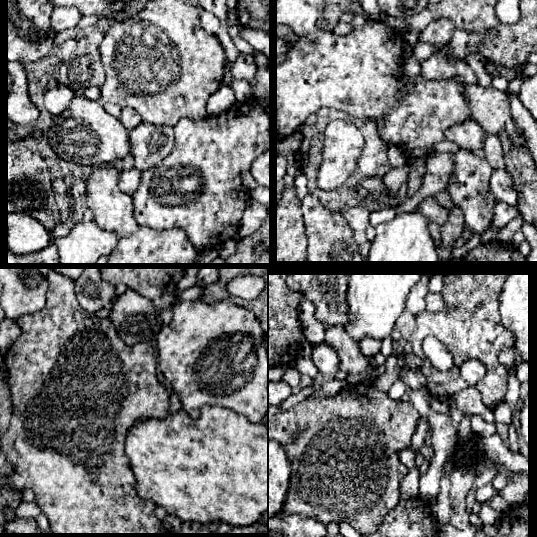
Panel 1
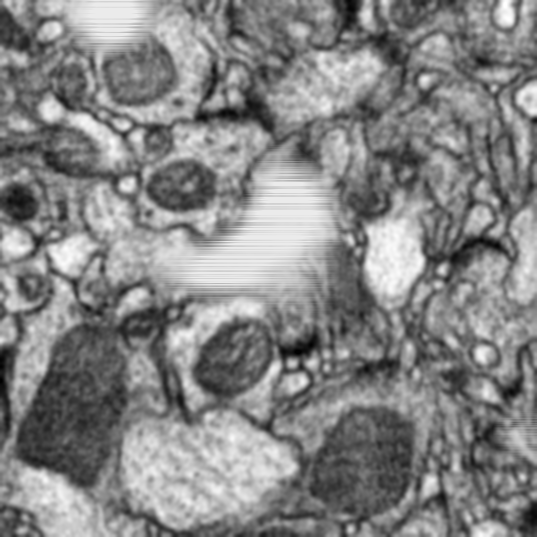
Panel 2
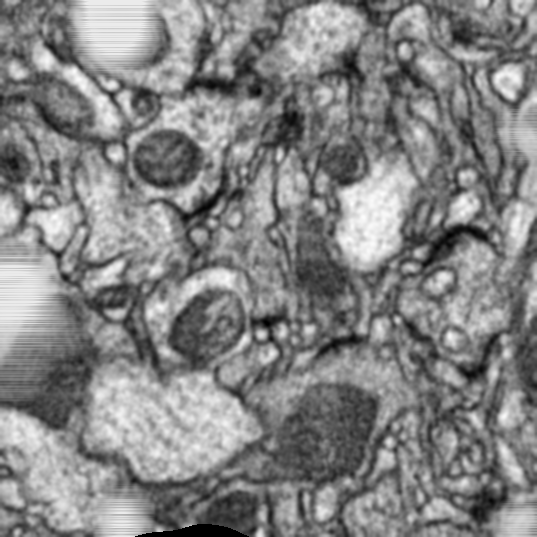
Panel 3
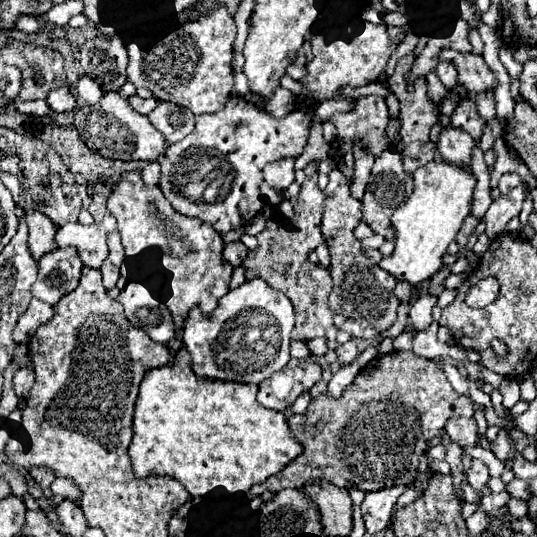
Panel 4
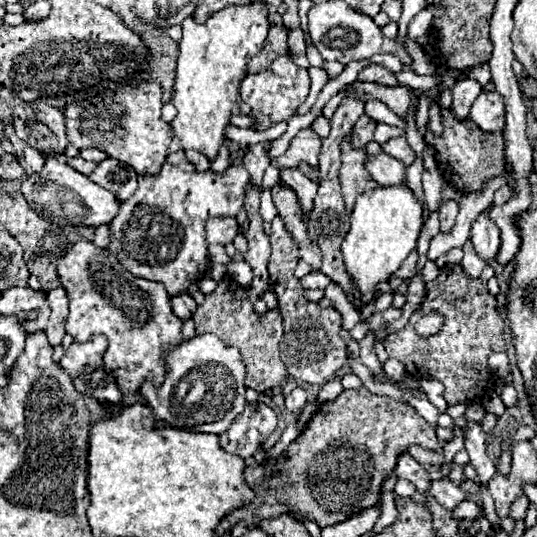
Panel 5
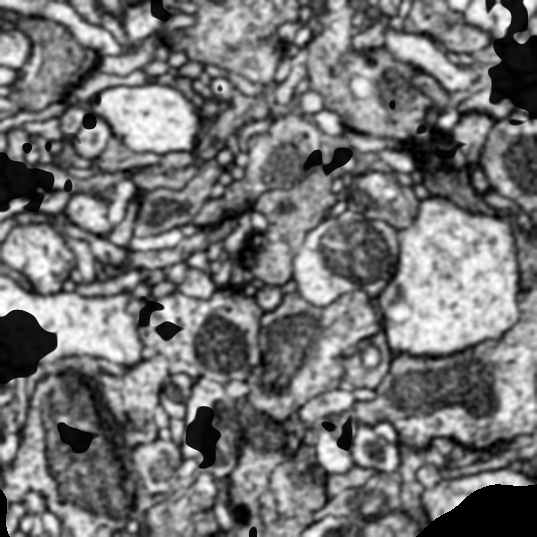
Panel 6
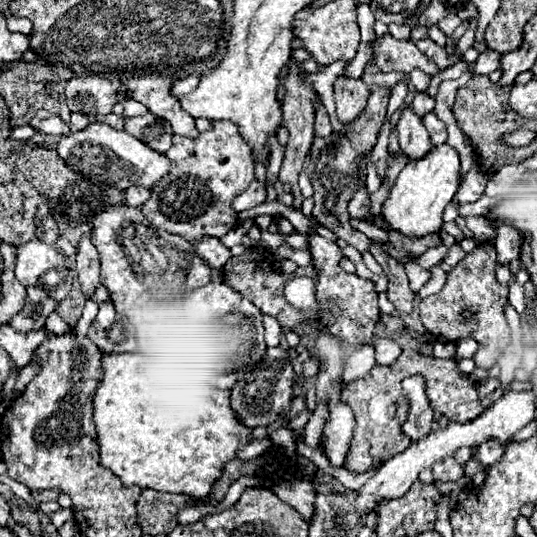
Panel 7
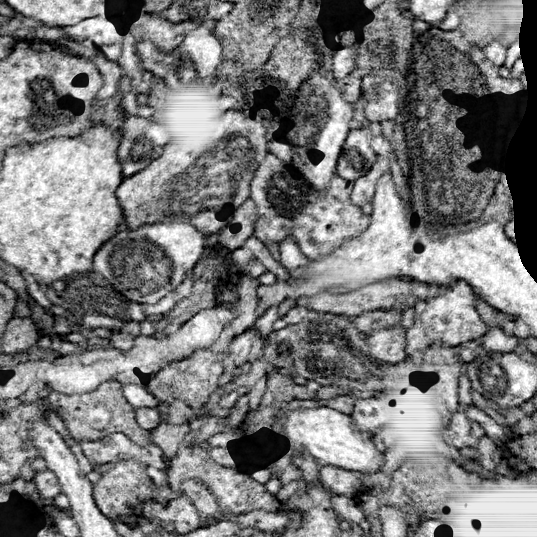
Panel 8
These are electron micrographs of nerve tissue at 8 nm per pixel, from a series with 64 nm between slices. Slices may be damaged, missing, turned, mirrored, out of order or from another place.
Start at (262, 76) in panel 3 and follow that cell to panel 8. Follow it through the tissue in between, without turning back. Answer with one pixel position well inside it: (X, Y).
(452, 318)

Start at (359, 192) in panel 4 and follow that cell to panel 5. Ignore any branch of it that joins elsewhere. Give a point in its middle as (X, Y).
(307, 191)

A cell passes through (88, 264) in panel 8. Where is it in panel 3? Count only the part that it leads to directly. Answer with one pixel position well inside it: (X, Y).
(170, 427)

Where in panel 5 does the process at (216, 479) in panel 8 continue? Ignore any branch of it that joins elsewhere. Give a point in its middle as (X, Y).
(458, 355)

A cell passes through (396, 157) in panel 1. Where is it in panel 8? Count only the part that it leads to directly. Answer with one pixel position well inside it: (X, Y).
(333, 437)

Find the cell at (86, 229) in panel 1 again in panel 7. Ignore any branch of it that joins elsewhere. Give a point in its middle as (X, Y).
(37, 264)

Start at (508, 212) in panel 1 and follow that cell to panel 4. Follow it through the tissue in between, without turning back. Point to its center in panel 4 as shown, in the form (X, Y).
(504, 208)

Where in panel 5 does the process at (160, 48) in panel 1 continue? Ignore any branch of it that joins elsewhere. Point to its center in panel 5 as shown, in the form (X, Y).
(126, 126)

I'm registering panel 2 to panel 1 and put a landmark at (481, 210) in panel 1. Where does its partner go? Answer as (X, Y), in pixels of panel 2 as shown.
(466, 213)

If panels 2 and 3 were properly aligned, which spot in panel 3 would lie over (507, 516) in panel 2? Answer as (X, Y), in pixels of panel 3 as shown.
(457, 496)

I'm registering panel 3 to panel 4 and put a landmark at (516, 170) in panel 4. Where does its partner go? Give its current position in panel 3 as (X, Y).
(474, 166)

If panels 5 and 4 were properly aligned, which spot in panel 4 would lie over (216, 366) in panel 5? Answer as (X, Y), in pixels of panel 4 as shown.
(261, 310)

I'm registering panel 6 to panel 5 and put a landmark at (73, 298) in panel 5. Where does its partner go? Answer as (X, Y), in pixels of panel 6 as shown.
(307, 395)

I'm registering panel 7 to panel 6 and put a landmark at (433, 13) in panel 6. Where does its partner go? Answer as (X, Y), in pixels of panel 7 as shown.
(424, 512)

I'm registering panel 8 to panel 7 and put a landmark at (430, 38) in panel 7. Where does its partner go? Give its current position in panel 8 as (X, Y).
(470, 429)

